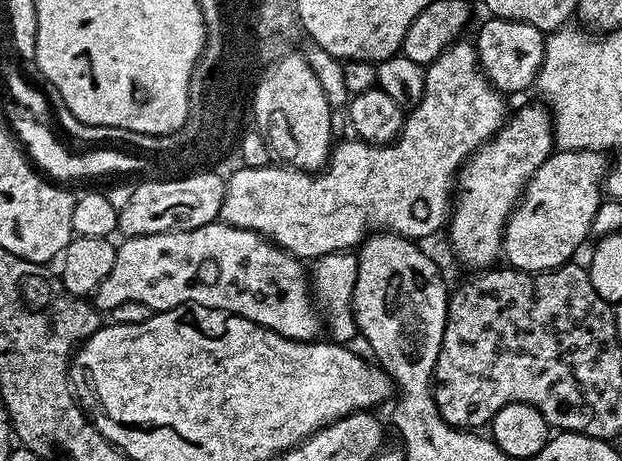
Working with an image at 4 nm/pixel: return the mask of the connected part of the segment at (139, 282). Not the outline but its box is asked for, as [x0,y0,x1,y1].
[92,221,324,343]

